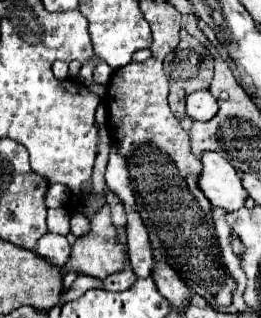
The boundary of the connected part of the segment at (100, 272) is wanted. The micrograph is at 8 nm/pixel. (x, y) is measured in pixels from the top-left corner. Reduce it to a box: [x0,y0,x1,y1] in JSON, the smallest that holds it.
[60,203,126,279]

